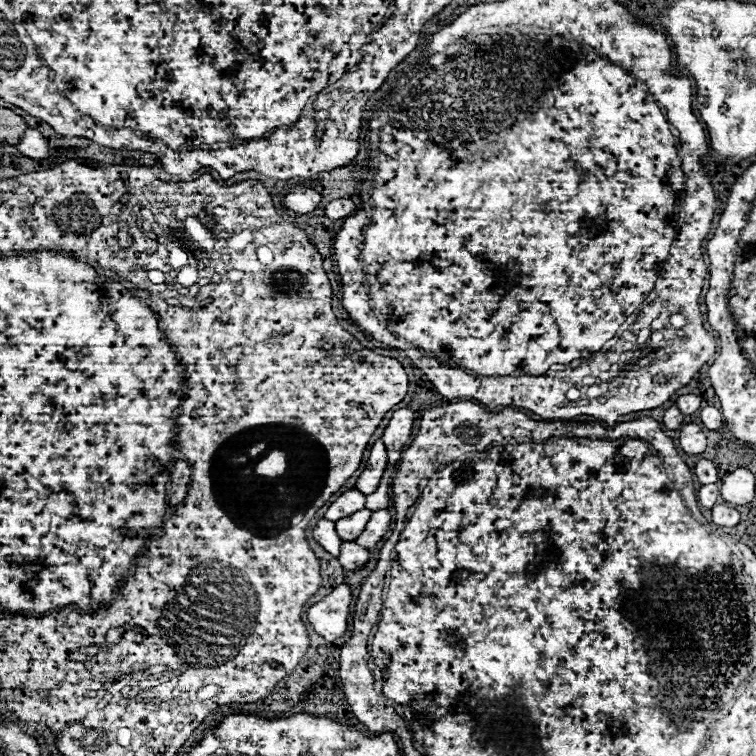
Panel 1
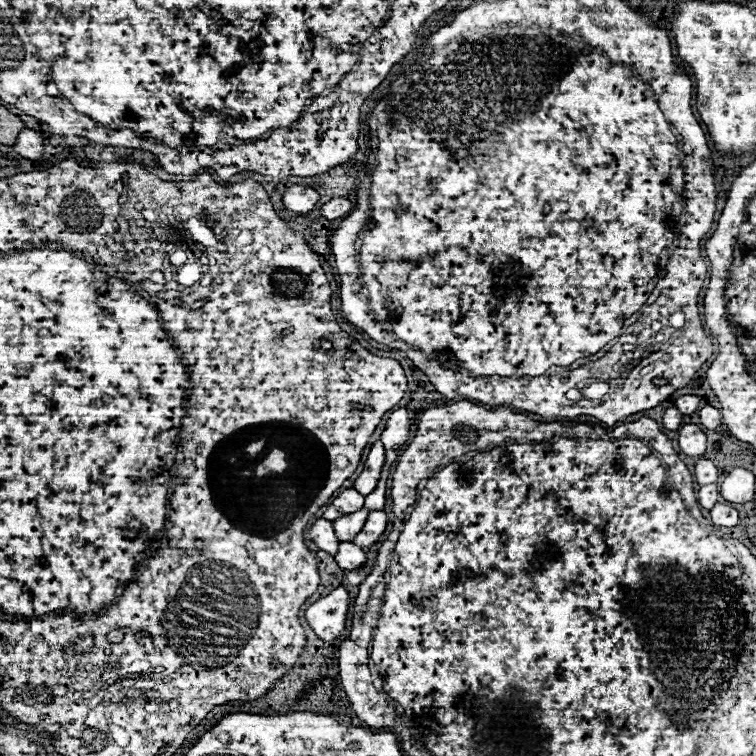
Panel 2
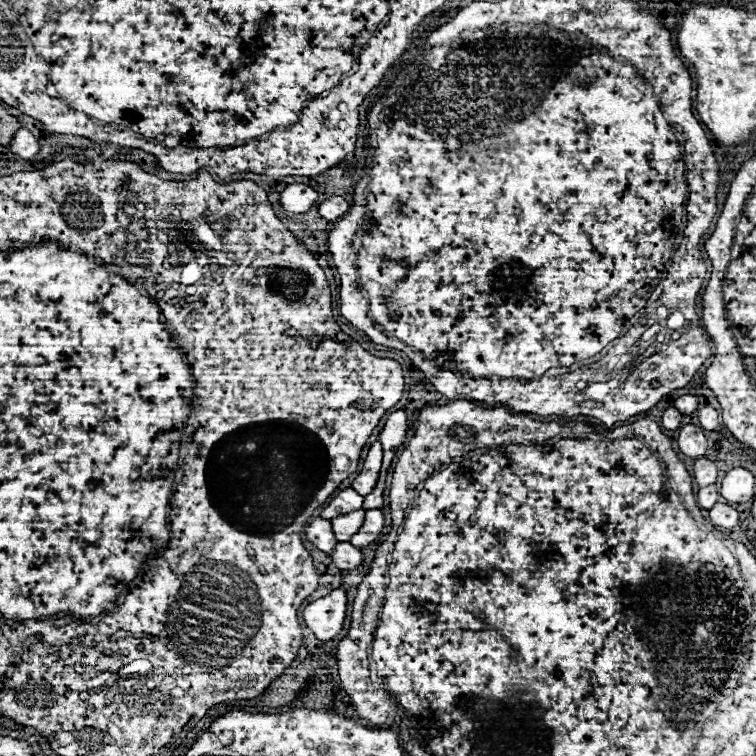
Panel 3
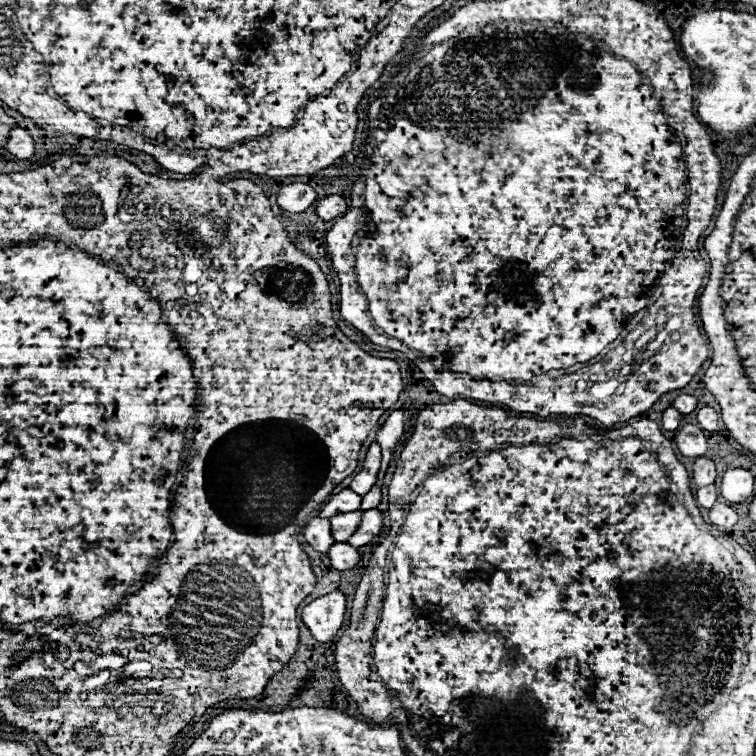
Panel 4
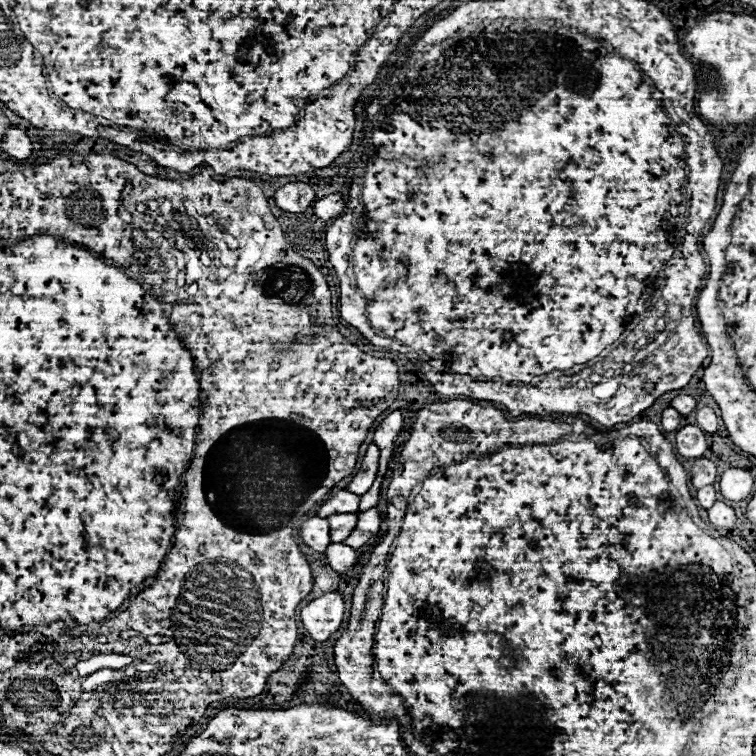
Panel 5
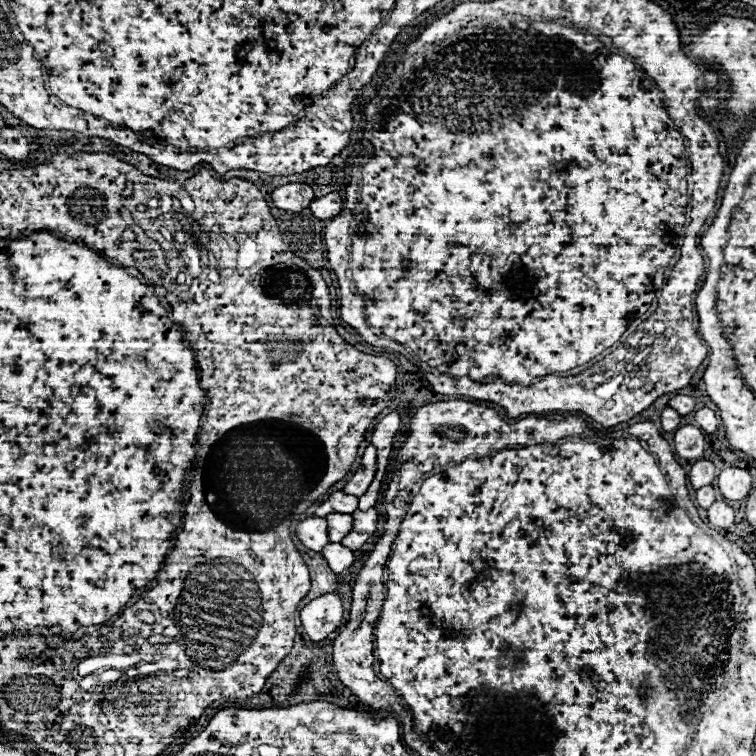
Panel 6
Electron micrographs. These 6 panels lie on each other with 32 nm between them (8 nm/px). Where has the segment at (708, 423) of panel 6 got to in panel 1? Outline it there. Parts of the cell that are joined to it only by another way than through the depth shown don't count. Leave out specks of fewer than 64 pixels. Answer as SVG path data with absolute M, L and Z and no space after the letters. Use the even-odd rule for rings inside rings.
M706 406L700 410L700 420L704 422L704 426L708 430L720 430L724 426L724 420L722 420L722 412L714 406Z

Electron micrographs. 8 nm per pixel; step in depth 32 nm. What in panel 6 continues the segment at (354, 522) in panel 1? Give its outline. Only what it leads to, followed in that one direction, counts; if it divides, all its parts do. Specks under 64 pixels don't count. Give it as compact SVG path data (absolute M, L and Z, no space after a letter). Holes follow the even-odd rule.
M326 516L328 520L328 536L330 542L340 542L342 538L346 538L346 532L350 532L352 528L352 516Z

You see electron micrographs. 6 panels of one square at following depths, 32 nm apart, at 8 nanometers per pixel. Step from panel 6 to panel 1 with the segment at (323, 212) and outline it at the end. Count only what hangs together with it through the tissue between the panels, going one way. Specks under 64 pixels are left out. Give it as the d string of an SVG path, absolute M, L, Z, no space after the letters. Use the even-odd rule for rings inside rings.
M340 198L340 200L332 200L330 204L326 204L326 216L332 220L342 220L348 218L356 212L356 204L348 198Z

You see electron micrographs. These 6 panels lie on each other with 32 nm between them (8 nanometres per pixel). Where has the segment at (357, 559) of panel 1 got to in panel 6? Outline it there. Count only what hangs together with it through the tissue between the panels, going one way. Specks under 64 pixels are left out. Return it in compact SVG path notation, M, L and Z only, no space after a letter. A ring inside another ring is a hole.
M328 544L328 546L322 550L322 554L324 554L324 558L328 560L328 566L330 566L336 574L344 572L344 570L350 568L352 562L354 562L354 552L352 552L350 548L342 546L342 544Z

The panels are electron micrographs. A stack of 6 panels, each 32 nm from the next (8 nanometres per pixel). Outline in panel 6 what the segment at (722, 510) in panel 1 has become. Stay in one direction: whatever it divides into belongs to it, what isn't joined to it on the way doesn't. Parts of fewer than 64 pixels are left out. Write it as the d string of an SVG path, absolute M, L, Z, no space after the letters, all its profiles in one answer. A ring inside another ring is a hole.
M714 502L708 508L708 520L718 528L730 528L734 524L734 510L724 502Z

